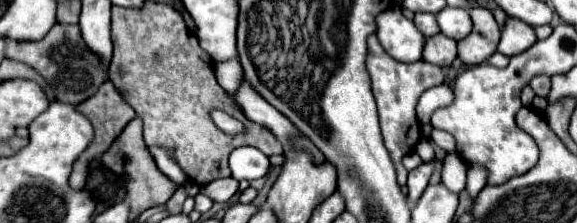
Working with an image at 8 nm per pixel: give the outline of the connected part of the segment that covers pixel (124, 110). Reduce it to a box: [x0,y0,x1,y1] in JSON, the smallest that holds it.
[69,81,135,189]

